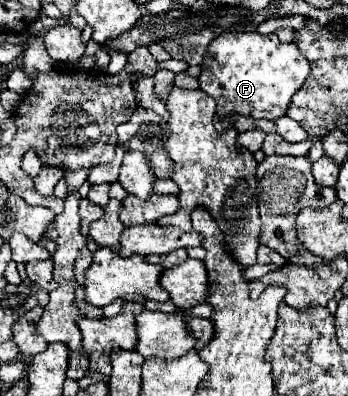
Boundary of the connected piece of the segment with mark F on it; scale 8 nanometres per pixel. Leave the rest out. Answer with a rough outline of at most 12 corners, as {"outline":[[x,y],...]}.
{"outline":[[222,32],[200,88],[220,118],[276,120],[310,74],[276,34]]}

